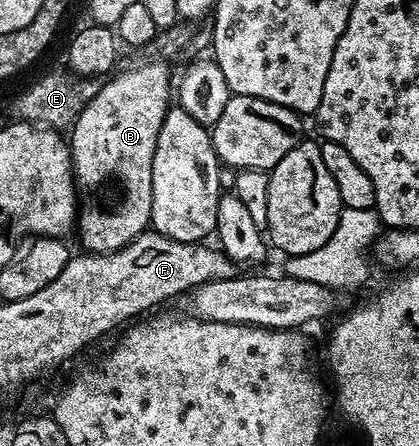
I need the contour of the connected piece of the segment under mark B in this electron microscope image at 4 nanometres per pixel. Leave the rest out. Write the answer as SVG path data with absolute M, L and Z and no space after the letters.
M163 61L160 62L144 62L121 74L113 73L107 79L109 82L105 81L101 85L94 100L85 104L70 127L72 173L76 175L78 191L75 229L78 234L80 230L80 242L84 245L81 247L89 254L109 254L122 249L139 234L145 233L152 221L154 148L158 144L158 132L162 132L162 120L170 108L171 102L168 101L173 101L174 98L174 78L172 82L166 68L168 66Z

